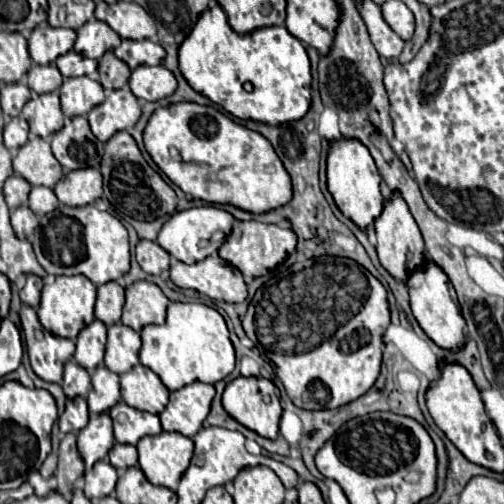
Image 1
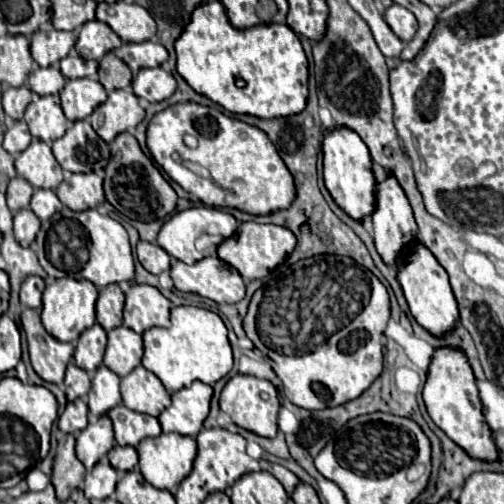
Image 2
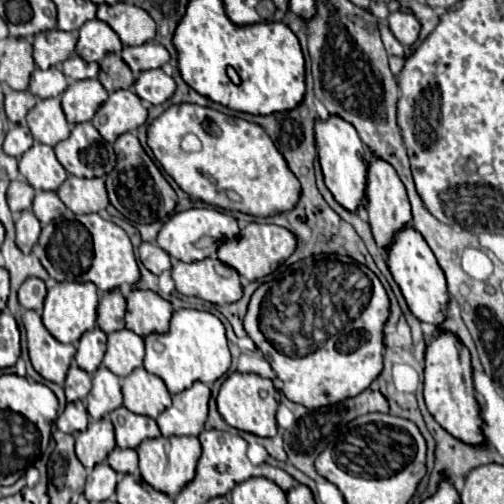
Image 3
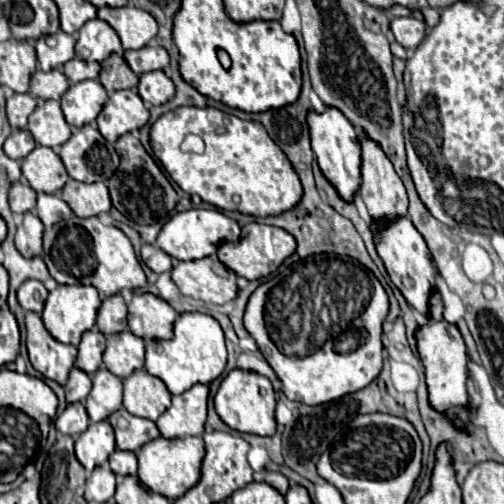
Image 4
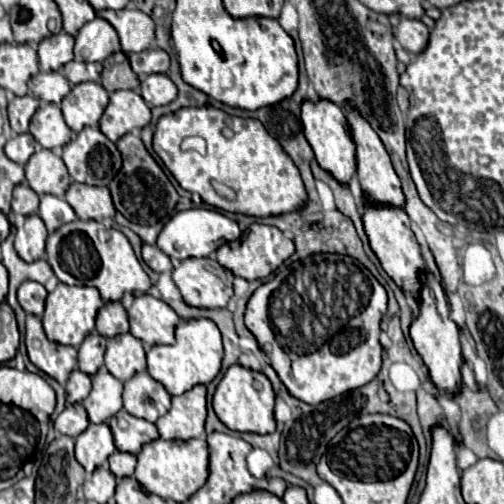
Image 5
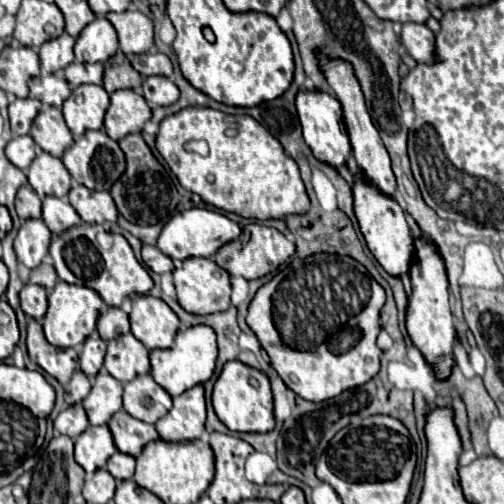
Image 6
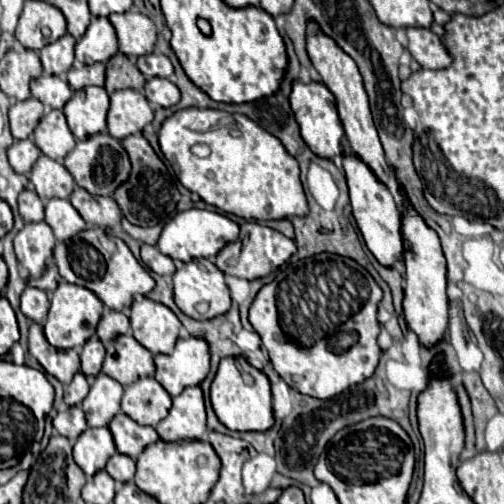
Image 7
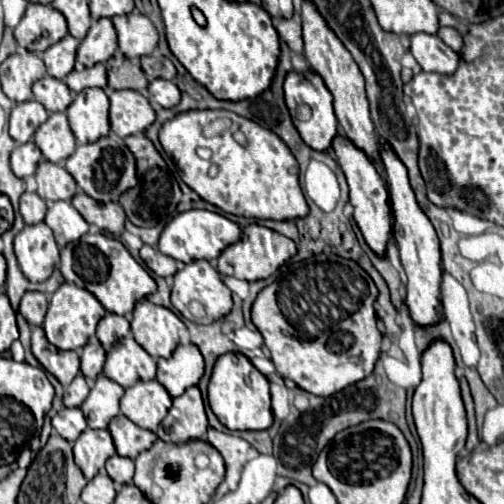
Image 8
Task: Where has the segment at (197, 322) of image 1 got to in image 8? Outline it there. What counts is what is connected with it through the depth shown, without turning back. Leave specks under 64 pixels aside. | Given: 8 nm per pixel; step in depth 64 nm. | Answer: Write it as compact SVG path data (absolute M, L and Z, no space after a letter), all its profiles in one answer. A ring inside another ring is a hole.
M180 344L170 358L158 360L160 384L168 388L170 396L180 396L186 388L196 386L204 376L204 356L196 344Z

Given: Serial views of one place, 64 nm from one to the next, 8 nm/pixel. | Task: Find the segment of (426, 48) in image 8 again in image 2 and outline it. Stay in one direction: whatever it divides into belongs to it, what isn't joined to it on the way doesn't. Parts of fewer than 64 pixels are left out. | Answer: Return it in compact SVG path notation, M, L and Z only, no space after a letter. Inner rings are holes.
M392 4L390 8L386 8L384 20L388 22L388 26L394 30L394 34L396 34L402 42L408 42L408 40L414 38L416 28L418 28L418 22L416 22L414 14L412 14L410 10L406 10L404 6Z

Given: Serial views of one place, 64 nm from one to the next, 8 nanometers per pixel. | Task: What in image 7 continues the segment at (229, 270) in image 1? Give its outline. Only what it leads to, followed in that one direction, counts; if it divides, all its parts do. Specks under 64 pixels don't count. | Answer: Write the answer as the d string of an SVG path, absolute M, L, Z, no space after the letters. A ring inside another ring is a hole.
M194 258L174 272L174 302L190 318L206 320L226 314L230 310L230 290L224 280L224 272L208 258Z

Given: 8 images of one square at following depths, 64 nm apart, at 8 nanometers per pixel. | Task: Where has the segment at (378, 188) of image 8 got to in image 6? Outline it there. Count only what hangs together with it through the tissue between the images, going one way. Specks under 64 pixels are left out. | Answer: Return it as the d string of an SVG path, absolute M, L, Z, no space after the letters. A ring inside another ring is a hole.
M356 176L354 182L354 212L360 224L360 230L368 242L370 252L374 254L374 258L380 262L380 266L390 274L400 278L402 274L410 274L410 266L414 262L414 236L408 228L406 222L406 214L400 208L400 204L388 196L382 196L380 192L376 192L376 188L372 188L364 176Z

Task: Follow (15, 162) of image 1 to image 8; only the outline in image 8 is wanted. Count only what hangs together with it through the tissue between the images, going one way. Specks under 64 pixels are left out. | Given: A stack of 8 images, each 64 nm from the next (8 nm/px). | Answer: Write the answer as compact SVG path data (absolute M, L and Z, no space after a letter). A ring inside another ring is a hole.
M40 160L36 168L38 196L42 200L70 200L76 194L76 182L68 176L68 170L60 164L52 164L48 160Z

